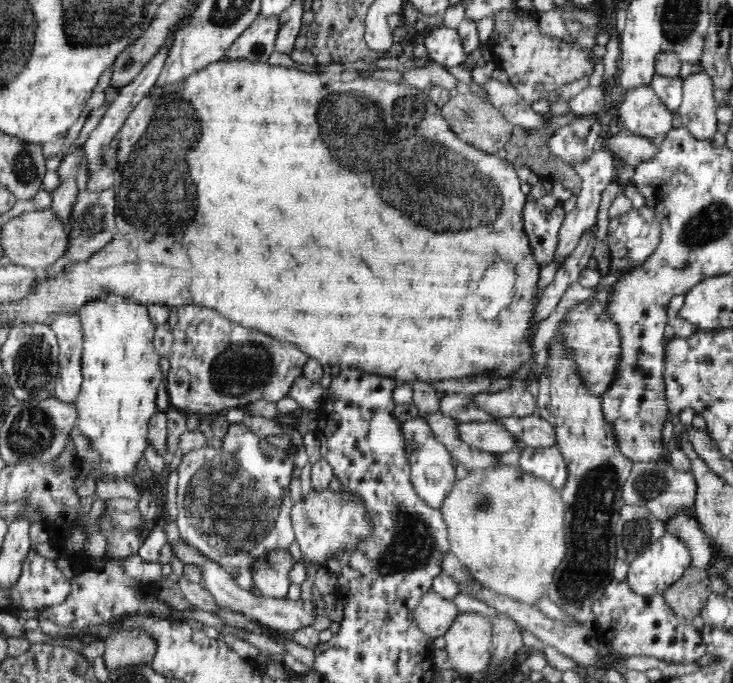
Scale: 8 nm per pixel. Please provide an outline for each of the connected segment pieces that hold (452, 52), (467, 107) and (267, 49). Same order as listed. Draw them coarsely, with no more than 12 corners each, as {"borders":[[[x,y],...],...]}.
{"borders":[[[456,29],[425,34],[431,62],[442,68],[465,63]],[[451,96],[442,116],[458,138],[494,154],[514,125],[488,99]],[[259,14],[223,60],[266,63],[278,18]]]}

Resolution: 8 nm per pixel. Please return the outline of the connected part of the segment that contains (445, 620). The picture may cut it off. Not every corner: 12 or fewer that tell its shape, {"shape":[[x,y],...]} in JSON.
{"shape":[[432,590],[413,612],[418,628],[442,642],[459,610]]}

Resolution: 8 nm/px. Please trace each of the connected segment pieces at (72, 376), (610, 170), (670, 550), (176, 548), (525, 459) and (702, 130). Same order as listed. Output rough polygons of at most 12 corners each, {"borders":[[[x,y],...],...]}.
{"borders":[[[78,315],[50,322],[60,354],[55,397],[76,404],[83,382]],[[610,149],[574,166],[581,178],[576,206],[559,228],[554,261],[597,224],[598,206],[616,173]],[[665,531],[629,564],[641,595],[663,594],[693,563],[685,540]],[[179,539],[172,553],[200,565],[216,602],[248,615],[262,631],[314,626],[314,599],[254,595],[220,565]],[[524,448],[519,467],[562,491],[568,467],[557,448]],[[704,72],[683,80],[682,127],[700,140],[717,132],[713,83]]]}

